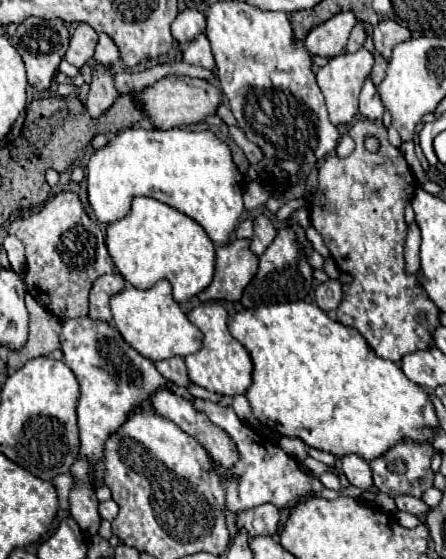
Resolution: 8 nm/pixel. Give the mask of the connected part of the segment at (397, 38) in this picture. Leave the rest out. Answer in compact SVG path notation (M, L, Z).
M385 19L381 21L375 29L373 29L373 39L375 39L375 49L377 53L381 53L385 59L391 57L391 49L393 45L407 41L411 37L411 31L399 23L395 23L393 19Z

